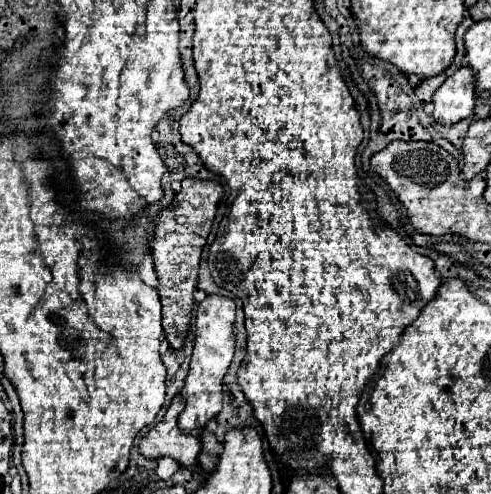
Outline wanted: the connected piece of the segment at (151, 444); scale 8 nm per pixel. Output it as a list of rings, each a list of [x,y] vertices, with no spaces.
[[[175,396],[171,400],[171,406],[167,408],[163,420],[141,438],[139,452],[151,460],[157,460],[161,456],[171,456],[177,460],[179,466],[197,470],[201,442],[199,442],[199,438],[195,438],[191,434],[179,432],[177,416],[181,412],[183,412],[183,400],[181,400],[181,396]]]

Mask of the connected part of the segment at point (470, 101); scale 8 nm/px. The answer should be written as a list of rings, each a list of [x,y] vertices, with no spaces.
[[[463,66],[453,76],[449,76],[433,94],[433,104],[433,118],[441,126],[453,126],[471,116],[475,106],[473,70],[469,66]]]

